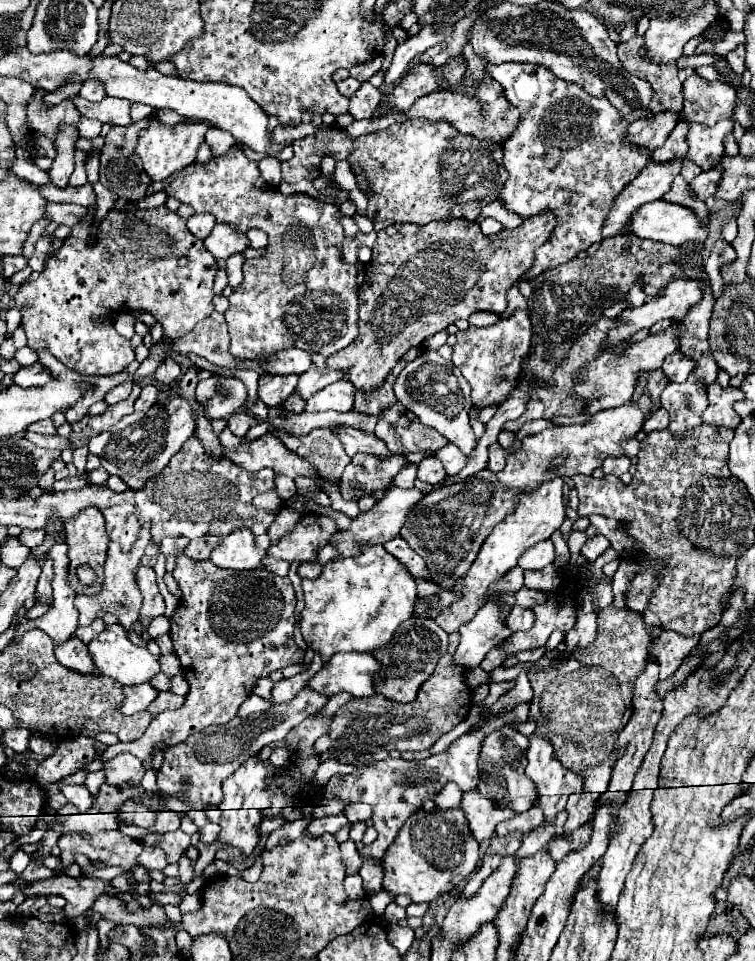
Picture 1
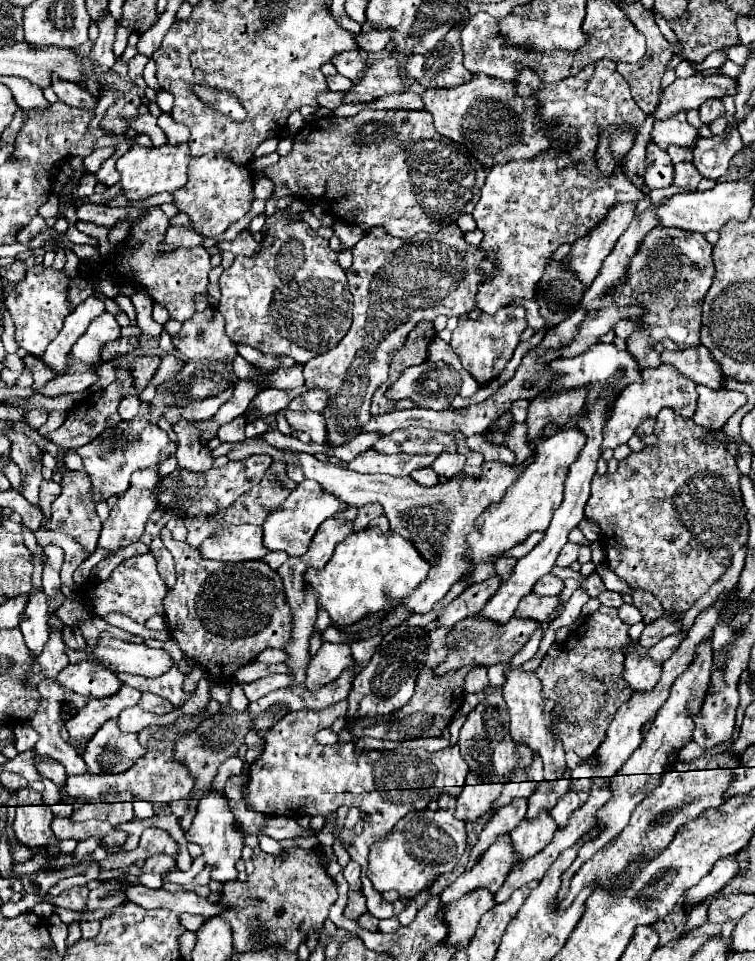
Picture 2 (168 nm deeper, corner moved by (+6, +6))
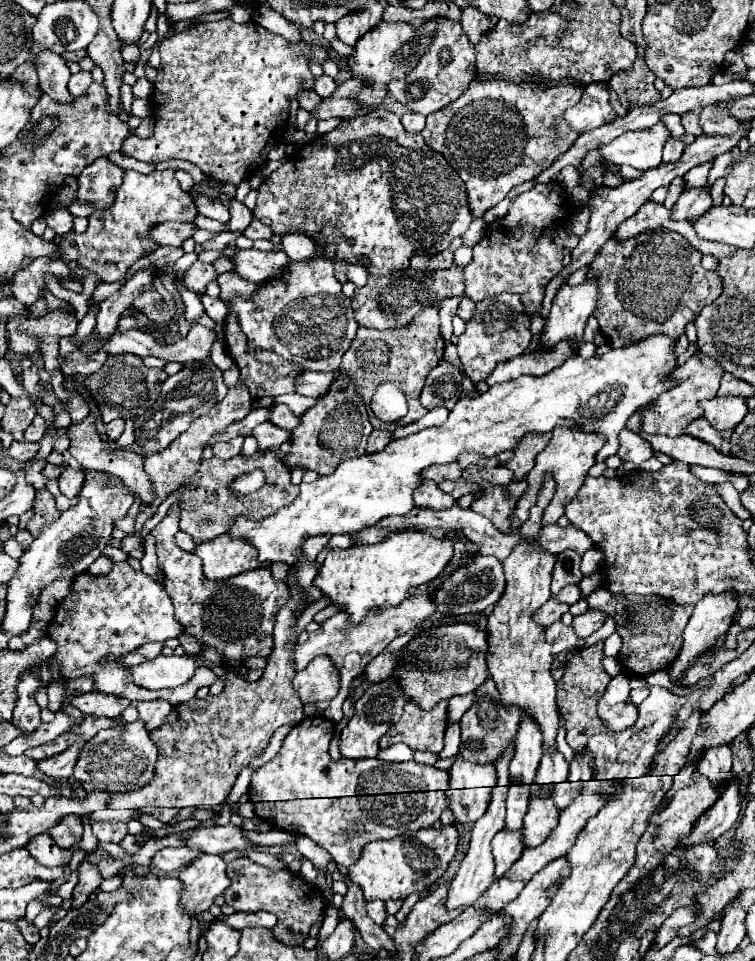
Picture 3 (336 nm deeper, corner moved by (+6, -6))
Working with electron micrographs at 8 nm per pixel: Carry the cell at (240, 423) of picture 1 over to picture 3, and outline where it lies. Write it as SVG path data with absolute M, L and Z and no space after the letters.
M243 437L225 441L225 443L215 443L213 445L213 453L219 459L231 459L231 457L235 457L235 455L241 453L241 445L243 445Z

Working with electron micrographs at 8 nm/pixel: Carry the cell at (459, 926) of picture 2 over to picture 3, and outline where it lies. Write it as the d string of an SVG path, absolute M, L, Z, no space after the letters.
M505 751L505 755L501 757L501 763L497 763L497 777L499 777L499 783L497 787L493 789L493 797L491 797L491 803L489 803L489 811L475 823L473 831L471 831L471 845L469 845L469 851L459 867L459 873L457 877L451 881L449 885L449 899L445 903L447 911L455 911L463 905L469 905L469 903L477 903L477 899L485 893L485 889L489 889L489 885L493 883L493 873L495 873L495 861L493 861L493 851L491 851L491 839L503 829L505 825L505 795L507 795L507 787L499 787L499 785L505 785L505 781L509 781L509 761L513 757L513 751Z

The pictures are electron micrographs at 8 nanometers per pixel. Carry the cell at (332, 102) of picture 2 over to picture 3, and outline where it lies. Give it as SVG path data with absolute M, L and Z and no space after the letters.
M305 91L305 95L301 95L301 99L299 99L299 105L301 105L305 111L313 113L313 111L319 107L321 101L323 101L323 99L321 99L315 91Z

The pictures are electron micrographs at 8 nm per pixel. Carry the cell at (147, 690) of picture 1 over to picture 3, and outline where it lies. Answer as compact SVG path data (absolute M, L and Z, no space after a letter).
M75 741L73 745L69 745L63 753L49 757L45 761L39 761L39 769L49 775L49 777L71 777L73 775L73 767L77 763L77 755L81 753L81 749L85 747L87 741Z

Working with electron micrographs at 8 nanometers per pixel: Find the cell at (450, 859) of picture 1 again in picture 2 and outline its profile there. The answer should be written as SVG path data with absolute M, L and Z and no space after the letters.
M415 811L405 815L385 839L373 843L369 851L369 869L367 877L373 883L373 889L383 891L397 891L401 897L409 899L429 889L429 885L441 875L451 871L459 865L461 855L465 853L465 823L455 819L453 811Z

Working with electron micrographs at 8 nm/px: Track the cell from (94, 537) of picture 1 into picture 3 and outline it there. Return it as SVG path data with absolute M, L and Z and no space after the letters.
M67 467L67 469L59 475L57 481L59 481L61 493L63 493L65 497L73 499L73 497L77 497L77 491L81 491L81 483L85 481L85 475L83 475L83 471L75 471L75 469Z

